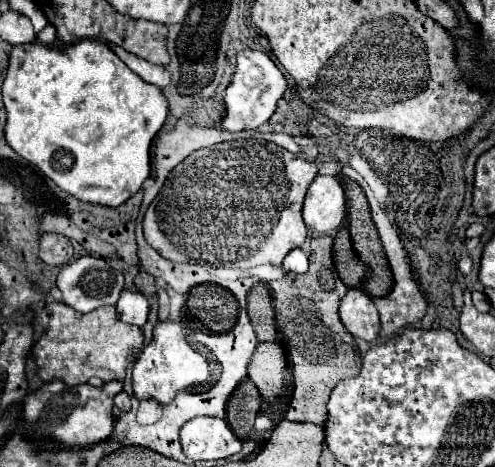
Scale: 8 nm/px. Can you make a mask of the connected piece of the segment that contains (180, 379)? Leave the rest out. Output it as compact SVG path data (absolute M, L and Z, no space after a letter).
M157 322L153 328L153 340L145 346L133 366L133 394L143 398L155 398L161 404L169 404L177 392L195 386L203 380L203 358L187 344L183 328L177 322Z

